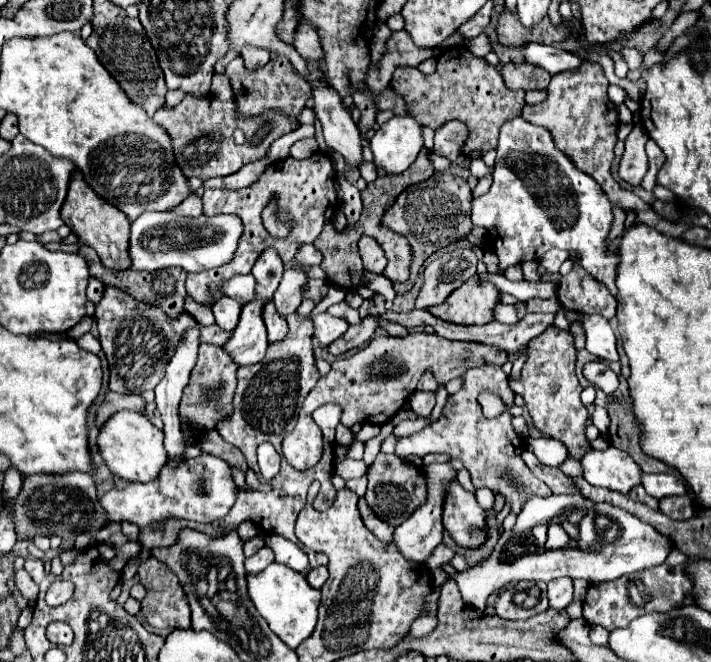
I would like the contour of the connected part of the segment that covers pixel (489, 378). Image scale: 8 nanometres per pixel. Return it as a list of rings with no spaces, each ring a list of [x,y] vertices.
[[[484,364],[480,368],[470,368],[468,372],[462,374],[462,388],[448,396],[442,416],[426,426],[424,430],[398,438],[396,440],[396,456],[406,458],[406,456],[426,456],[426,454],[448,454],[450,458],[460,458],[464,462],[464,468],[472,476],[474,486],[486,486],[492,492],[500,492],[506,502],[512,502],[512,514],[518,514],[526,502],[526,498],[540,496],[546,498],[550,496],[550,488],[546,488],[544,482],[536,480],[532,472],[528,472],[528,466],[520,460],[520,454],[524,450],[522,438],[514,432],[510,420],[512,416],[504,412],[502,416],[496,418],[486,418],[482,414],[482,408],[478,404],[478,394],[480,390],[490,390],[498,394],[506,406],[514,404],[514,392],[508,386],[508,376],[502,372],[500,366],[496,364]]]

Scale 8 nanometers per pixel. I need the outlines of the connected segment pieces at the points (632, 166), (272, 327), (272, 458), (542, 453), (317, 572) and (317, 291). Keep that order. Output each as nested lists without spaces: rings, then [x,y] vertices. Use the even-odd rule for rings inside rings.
[[[636,124],[624,142],[626,150],[624,150],[624,156],[618,166],[618,176],[632,186],[638,186],[642,182],[644,174],[648,172],[648,158],[644,152],[646,140],[648,140],[648,134],[644,132],[644,128],[640,124]]]
[[[268,302],[264,306],[264,322],[266,322],[266,328],[268,328],[268,340],[270,342],[278,342],[278,340],[286,338],[288,324],[286,324],[286,318],[278,314],[274,302]]]
[[[269,442],[262,443],[257,448],[257,461],[261,475],[266,480],[272,480],[280,471],[281,455]]]
[[[528,438],[526,444],[542,464],[552,468],[558,468],[568,458],[568,450],[564,448],[564,444],[552,438]]]
[[[320,566],[320,568],[314,568],[314,570],[310,570],[308,572],[308,582],[310,582],[310,586],[314,586],[314,588],[322,588],[322,584],[328,580],[328,568],[326,566]]]
[[[308,280],[304,298],[312,298],[314,302],[320,302],[320,300],[326,296],[326,292],[328,292],[326,280]]]

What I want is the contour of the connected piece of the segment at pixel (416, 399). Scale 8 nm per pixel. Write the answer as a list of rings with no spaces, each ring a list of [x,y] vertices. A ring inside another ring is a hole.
[[[420,390],[414,392],[412,394],[412,412],[422,418],[430,416],[430,412],[434,408],[434,400],[436,400],[436,396],[432,392],[420,392]]]

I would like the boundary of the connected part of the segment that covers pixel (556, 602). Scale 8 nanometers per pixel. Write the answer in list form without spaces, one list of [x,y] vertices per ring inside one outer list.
[[[560,578],[560,580],[550,580],[548,582],[548,604],[554,610],[566,608],[572,602],[572,580]]]

